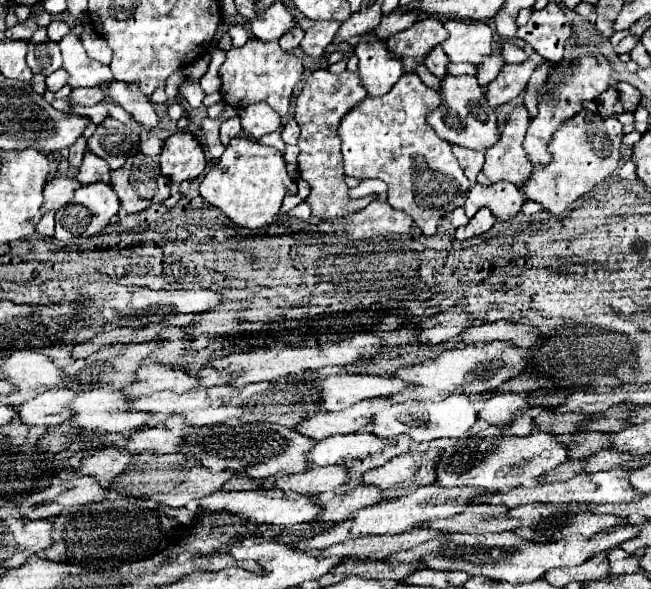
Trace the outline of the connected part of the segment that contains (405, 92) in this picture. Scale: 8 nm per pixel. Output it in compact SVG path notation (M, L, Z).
M412 72L404 74L384 96L366 96L366 100L356 104L356 108L352 108L352 112L348 112L344 120L340 120L338 128L338 136L342 138L346 176L384 180L388 184L388 204L400 212L406 212L426 236L436 234L436 226L442 216L462 206L462 192L470 188L468 178L464 176L456 156L452 154L452 146L426 124L426 114L432 112L438 104L440 94L428 88L420 80L420 76Z

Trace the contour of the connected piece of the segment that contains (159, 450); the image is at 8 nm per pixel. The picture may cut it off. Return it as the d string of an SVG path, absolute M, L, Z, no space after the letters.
M170 416L156 426L144 426L130 434L126 448L134 454L140 452L156 452L156 454L172 454L178 452L180 440L184 440L184 432L188 430L182 416Z

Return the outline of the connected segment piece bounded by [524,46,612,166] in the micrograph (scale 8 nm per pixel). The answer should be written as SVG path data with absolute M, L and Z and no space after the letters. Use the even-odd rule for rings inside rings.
M578 46L578 48L574 48L570 62L572 62L570 74L566 74L564 82L560 86L556 86L556 90L552 94L548 94L550 100L542 102L538 106L536 118L530 120L530 126L528 126L528 132L526 132L526 140L524 140L524 150L528 152L528 156L530 156L530 160L532 160L534 166L546 164L550 160L546 144L548 144L550 136L556 132L556 128L566 118L572 118L574 114L578 114L582 110L582 102L584 100L598 98L604 92L604 88L608 88L610 82L612 82L612 78L610 78L612 76L610 64L606 60L602 60L602 56L598 56L590 46Z

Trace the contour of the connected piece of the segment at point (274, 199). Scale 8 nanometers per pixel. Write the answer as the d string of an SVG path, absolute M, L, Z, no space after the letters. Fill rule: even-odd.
M244 136L230 140L218 164L214 164L200 182L202 198L220 208L232 222L246 228L264 228L272 224L274 216L280 212L284 196L296 194L296 190L296 182L288 176L282 154L272 146L264 146L258 140Z

